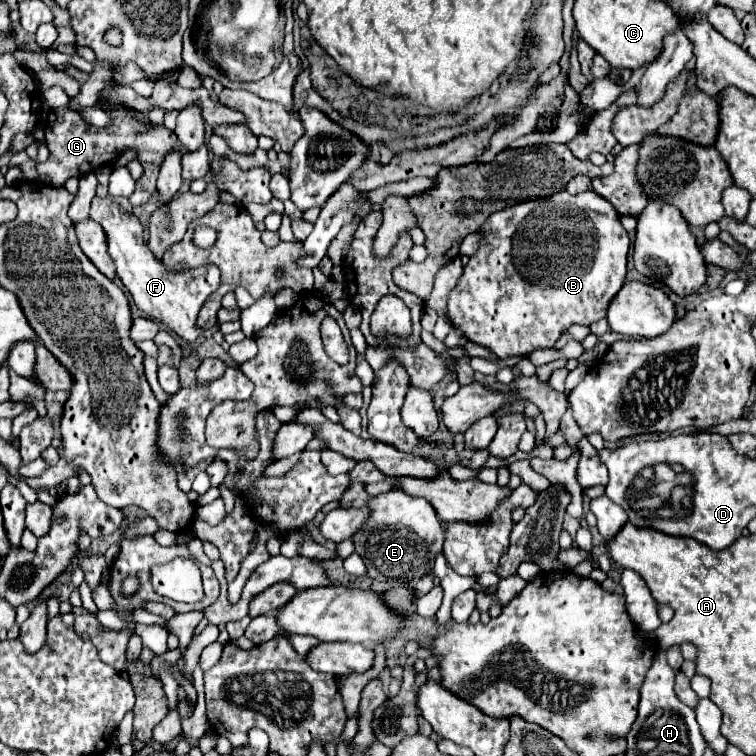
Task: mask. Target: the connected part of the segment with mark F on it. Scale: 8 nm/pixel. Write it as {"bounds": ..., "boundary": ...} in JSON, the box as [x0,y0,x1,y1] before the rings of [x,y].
{"bounds":[90,196,220,342],"boundary":[[[110,196],[106,198],[94,198],[90,208],[90,218],[96,220],[108,240],[108,252],[114,260],[116,274],[122,280],[122,284],[132,294],[136,306],[144,310],[154,320],[166,324],[176,336],[184,338],[186,342],[194,342],[198,338],[196,330],[196,316],[206,302],[206,298],[218,290],[220,286],[220,268],[216,264],[202,264],[198,268],[186,268],[182,264],[180,274],[176,270],[170,270],[164,266],[160,258],[154,256],[150,248],[146,248],[144,240],[144,228],[142,222],[128,210],[124,210],[116,200]]]}

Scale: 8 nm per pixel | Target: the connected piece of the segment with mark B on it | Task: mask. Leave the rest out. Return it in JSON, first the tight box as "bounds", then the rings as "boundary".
{"bounds":[448,190,630,358],"boundary":[[[562,190],[562,192],[558,192],[554,196],[548,196],[548,198],[538,198],[538,200],[528,200],[528,202],[522,202],[522,204],[508,206],[504,210],[494,212],[484,222],[482,234],[484,234],[484,240],[480,244],[480,250],[464,266],[462,278],[458,280],[456,288],[450,292],[450,298],[448,298],[448,316],[450,316],[450,322],[454,326],[458,326],[466,334],[468,340],[490,348],[498,358],[508,358],[508,356],[516,356],[516,354],[528,354],[528,352],[532,352],[536,348],[552,348],[556,344],[558,336],[570,324],[586,324],[586,326],[590,326],[592,322],[604,318],[608,302],[616,296],[616,292],[624,284],[626,254],[628,254],[630,238],[628,238],[626,230],[620,224],[620,214],[614,212],[614,206],[608,200],[602,200],[594,190],[586,190],[586,192],[576,194],[576,196],[572,196],[572,194],[568,194],[568,192]]]}

